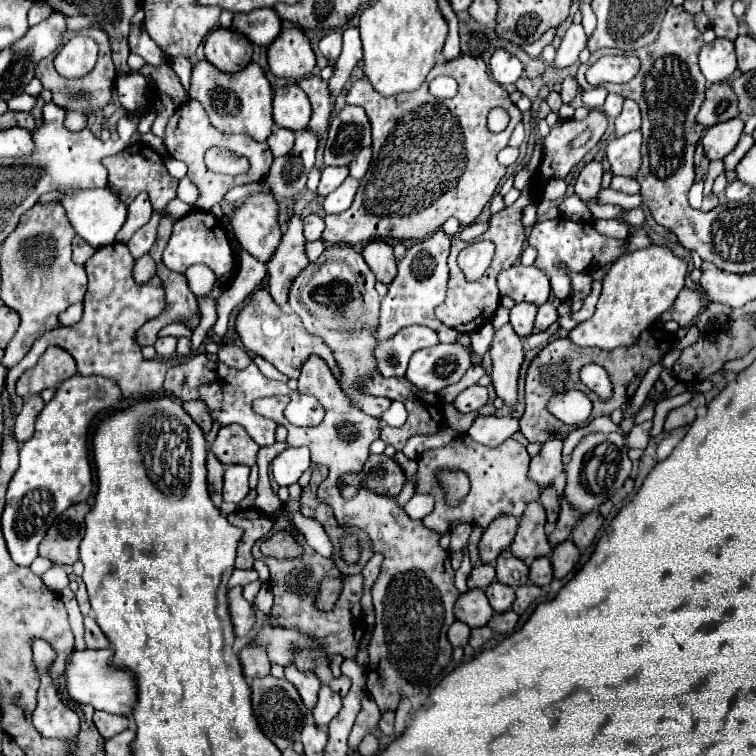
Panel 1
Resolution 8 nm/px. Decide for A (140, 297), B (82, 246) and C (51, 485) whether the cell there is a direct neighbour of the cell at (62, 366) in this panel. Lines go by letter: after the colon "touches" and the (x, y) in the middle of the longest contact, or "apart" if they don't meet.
A: touches (36, 363)
B: apart
C: touches (66, 379)

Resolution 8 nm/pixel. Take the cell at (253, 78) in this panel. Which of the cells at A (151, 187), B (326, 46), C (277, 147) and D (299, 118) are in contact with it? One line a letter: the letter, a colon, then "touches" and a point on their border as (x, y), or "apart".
A: apart
B: apart
C: touches (270, 133)
D: touches (272, 108)

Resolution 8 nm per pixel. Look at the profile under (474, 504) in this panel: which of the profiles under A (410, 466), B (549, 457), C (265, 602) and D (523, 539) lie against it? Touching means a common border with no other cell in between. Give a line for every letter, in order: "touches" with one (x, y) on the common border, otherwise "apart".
A: touches (417, 465)
B: touches (530, 478)
C: apart
D: touches (526, 507)

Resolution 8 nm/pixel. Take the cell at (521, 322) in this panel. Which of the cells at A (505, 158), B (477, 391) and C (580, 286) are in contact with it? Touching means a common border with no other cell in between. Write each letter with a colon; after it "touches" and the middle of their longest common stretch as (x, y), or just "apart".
A: apart
B: apart
C: apart

